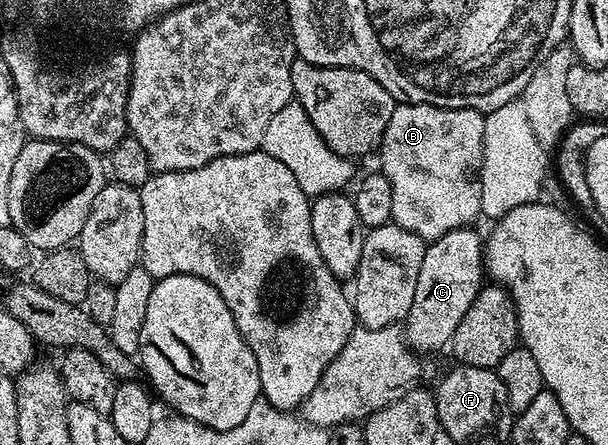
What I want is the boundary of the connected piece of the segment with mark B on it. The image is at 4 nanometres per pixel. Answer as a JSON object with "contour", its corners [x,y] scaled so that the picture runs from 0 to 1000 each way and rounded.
{"contour":[[[650,231],[645,265],[638,265],[638,292],[632,292],[632,310],[625,335],[628,369],[625,384],[635,393],[638,409],[645,409],[645,497],[664,517],[678,517],[697,542],[711,542],[737,526],[752,512],[778,506],[780,492],[788,492],[793,474],[793,348],[796,346],[796,258],[780,243],[725,243],[709,234],[663,234]]]}

